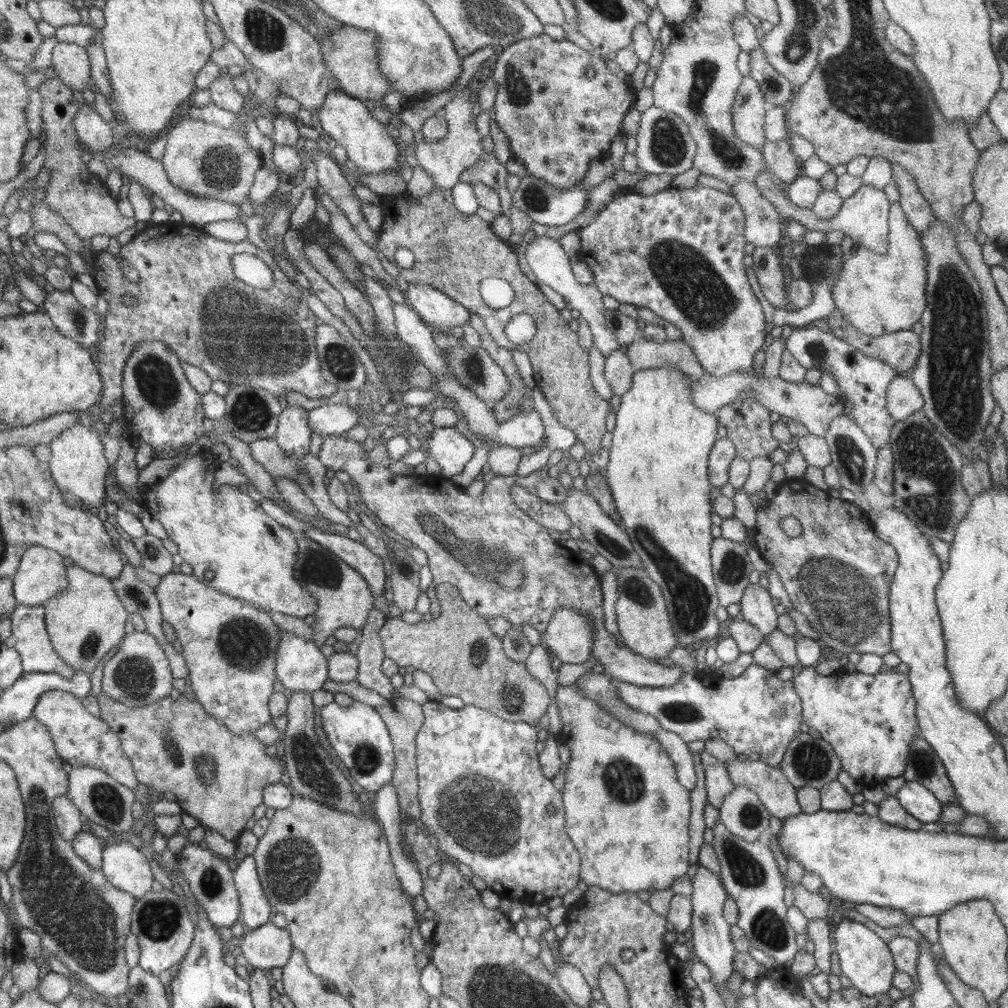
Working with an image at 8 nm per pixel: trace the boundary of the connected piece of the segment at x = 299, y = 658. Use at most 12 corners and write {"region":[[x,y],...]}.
{"region":[[279,629],[275,671],[288,690],[322,690],[327,658]]}

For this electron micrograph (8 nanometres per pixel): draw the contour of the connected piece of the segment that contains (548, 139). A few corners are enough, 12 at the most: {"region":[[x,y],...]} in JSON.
{"region":[[544,33],[501,50],[495,120],[528,174],[583,182],[636,94]]}

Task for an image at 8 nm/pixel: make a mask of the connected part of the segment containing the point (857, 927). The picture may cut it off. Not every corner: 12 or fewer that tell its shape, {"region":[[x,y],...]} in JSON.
{"region":[[842,920],[832,944],[844,975],[862,994],[894,986],[884,940]]}

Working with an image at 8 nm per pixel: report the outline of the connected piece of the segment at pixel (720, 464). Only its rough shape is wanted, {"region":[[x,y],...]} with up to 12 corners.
{"region":[[727,438],[716,440],[708,456],[712,487],[728,483],[737,449]]}

